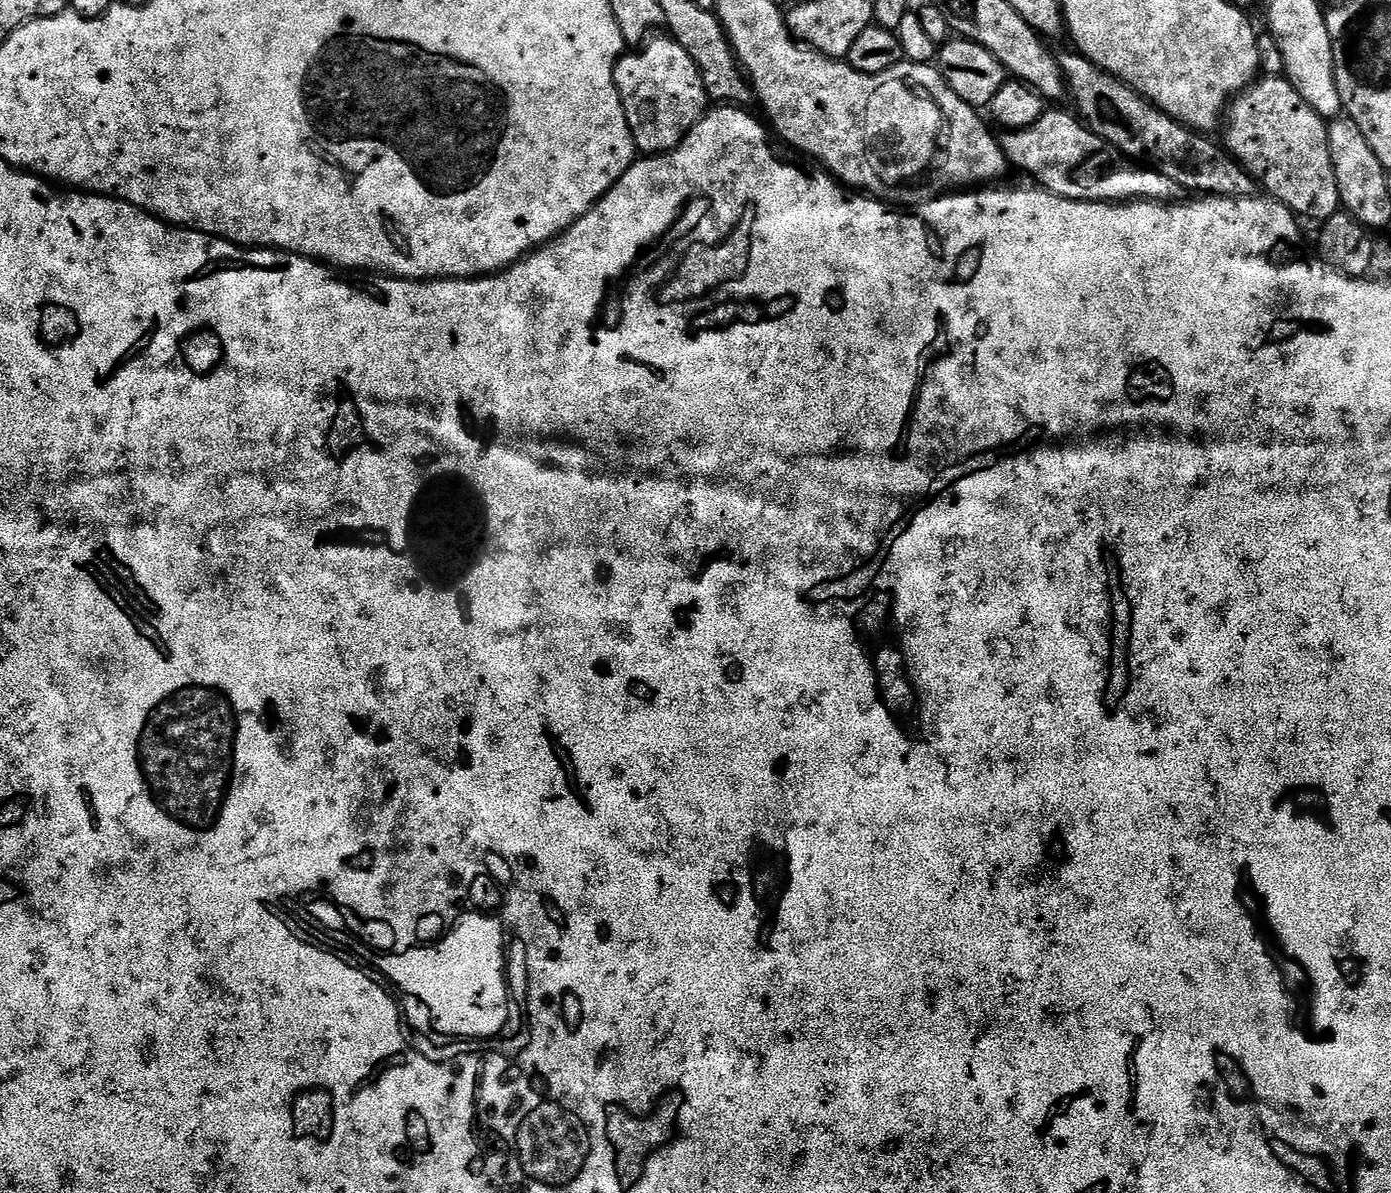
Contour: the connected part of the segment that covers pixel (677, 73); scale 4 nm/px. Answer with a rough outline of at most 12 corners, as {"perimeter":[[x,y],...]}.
{"perimeter":[[671,38],[621,56],[637,149],[673,152],[710,104]]}

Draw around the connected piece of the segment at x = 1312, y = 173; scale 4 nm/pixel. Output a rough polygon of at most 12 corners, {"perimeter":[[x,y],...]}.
{"perimeter":[[1287,78],[1253,83],[1223,125],[1271,199],[1341,211],[1328,124]]}

